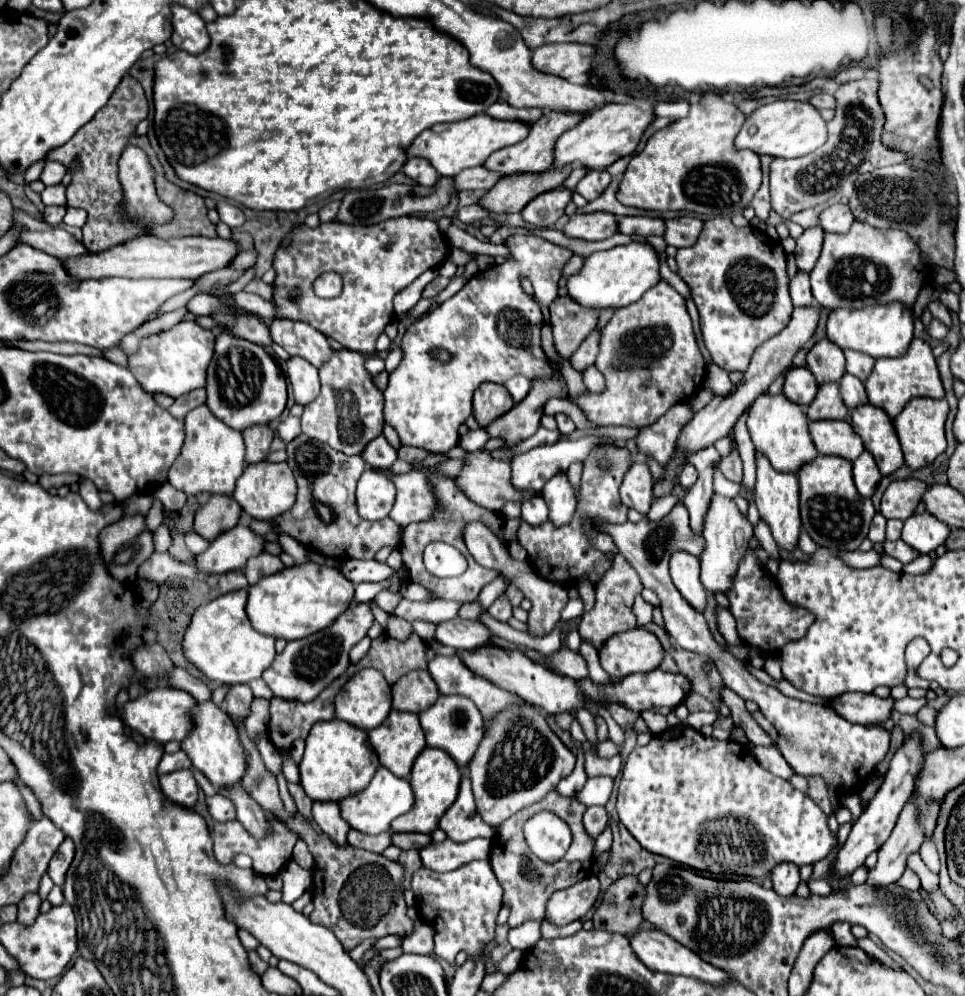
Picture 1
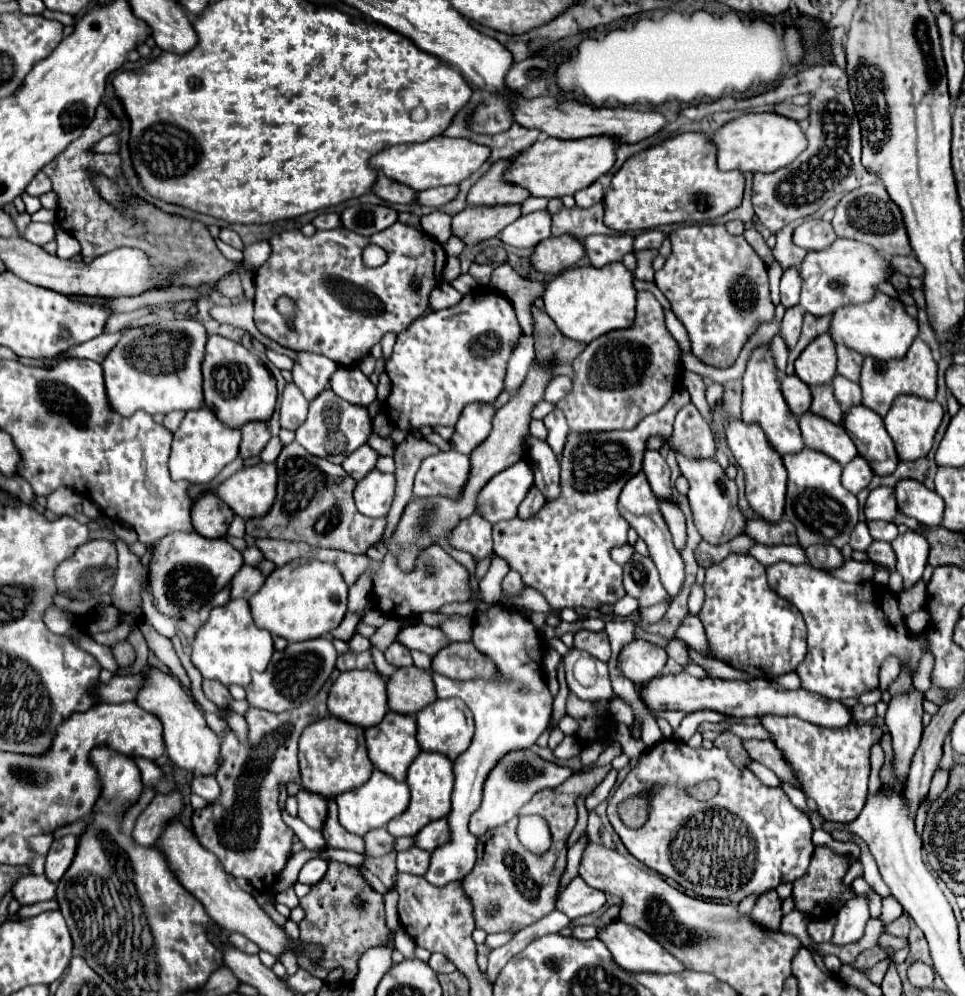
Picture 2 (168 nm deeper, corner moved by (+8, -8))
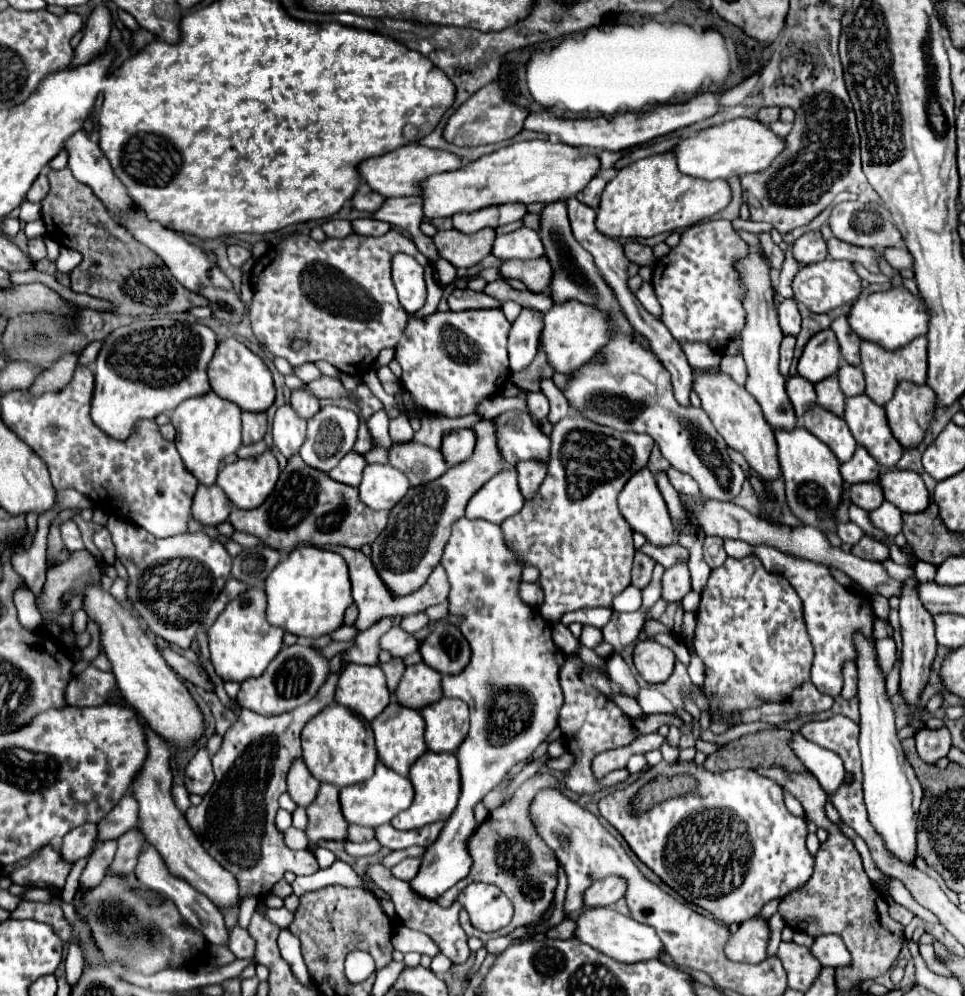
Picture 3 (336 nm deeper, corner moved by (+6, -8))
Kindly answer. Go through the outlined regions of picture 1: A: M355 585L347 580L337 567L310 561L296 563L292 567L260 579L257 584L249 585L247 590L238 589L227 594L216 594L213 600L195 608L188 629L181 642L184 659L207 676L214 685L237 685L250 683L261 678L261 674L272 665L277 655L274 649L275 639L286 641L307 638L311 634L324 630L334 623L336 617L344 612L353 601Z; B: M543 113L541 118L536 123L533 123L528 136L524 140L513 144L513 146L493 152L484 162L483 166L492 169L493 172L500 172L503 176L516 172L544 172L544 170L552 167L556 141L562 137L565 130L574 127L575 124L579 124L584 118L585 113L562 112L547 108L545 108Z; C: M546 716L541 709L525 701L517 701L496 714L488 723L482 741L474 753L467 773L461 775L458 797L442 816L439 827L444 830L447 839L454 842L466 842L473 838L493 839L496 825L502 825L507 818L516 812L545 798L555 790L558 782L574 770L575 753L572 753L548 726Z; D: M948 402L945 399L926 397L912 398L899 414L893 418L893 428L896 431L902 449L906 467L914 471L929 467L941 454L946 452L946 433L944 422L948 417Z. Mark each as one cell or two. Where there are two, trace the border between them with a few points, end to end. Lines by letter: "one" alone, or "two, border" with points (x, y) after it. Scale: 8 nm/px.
A: two, border (247, 590), (245, 613), (251, 625), (257, 631), (266, 635), (272, 635), (275, 638)
B: one
C: two, border (467, 772), (477, 814), (485, 823), (493, 826)
D: one

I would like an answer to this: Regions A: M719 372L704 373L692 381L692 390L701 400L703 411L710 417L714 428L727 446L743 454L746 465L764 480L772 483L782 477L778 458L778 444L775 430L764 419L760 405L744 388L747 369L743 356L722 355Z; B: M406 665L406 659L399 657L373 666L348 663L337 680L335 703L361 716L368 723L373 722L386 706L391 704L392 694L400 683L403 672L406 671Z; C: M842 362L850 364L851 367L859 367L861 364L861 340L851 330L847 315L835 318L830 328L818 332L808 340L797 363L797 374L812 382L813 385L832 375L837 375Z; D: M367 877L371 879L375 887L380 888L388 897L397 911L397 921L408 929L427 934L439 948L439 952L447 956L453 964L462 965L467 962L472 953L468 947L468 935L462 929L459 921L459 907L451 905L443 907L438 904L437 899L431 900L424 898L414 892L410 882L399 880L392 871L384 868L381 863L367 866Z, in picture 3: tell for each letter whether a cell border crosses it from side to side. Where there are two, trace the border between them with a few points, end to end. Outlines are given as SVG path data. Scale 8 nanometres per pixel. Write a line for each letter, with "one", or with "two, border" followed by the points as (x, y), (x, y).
A: two, border (719, 371), (721, 370), (726, 373), (743, 386)
B: two, border (379, 665), (386, 680), (391, 694)
C: two, border (830, 328), (837, 340), (842, 361)
D: one

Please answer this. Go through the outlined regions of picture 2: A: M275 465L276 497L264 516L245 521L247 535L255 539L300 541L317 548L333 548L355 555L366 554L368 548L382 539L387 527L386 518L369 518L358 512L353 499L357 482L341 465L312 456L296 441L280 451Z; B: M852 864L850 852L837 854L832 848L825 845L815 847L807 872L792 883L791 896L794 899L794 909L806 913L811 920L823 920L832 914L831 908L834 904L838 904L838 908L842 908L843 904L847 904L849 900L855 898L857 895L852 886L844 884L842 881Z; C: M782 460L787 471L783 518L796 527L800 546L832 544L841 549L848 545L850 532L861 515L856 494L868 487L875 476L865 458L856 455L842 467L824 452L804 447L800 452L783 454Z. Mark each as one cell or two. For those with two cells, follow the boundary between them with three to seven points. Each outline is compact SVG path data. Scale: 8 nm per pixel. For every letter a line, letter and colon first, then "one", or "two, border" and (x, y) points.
A: one
B: one
C: two, border (843, 467), (841, 483), (855, 495)

